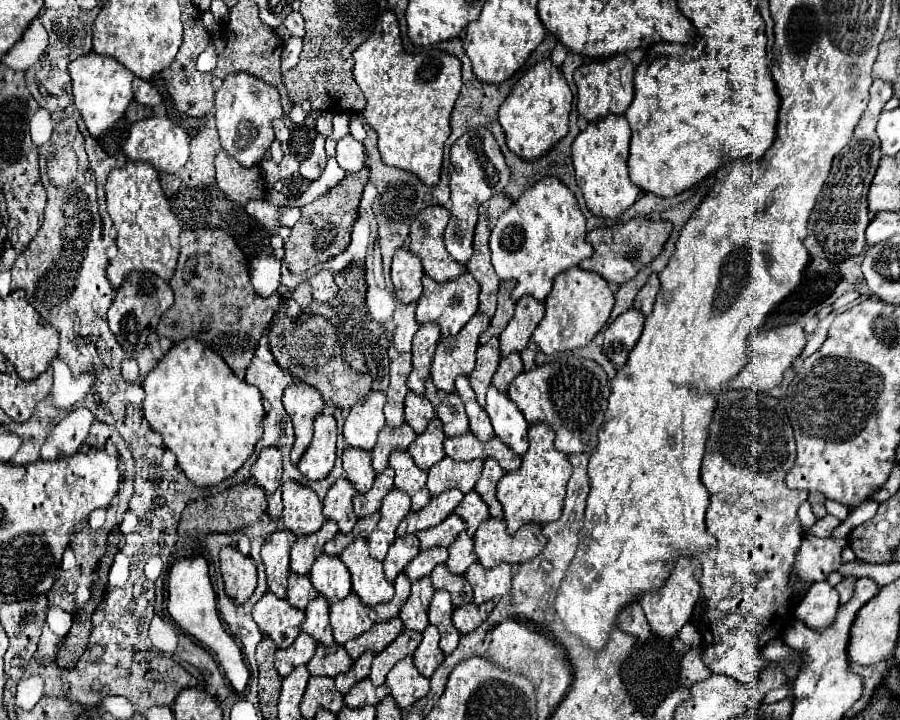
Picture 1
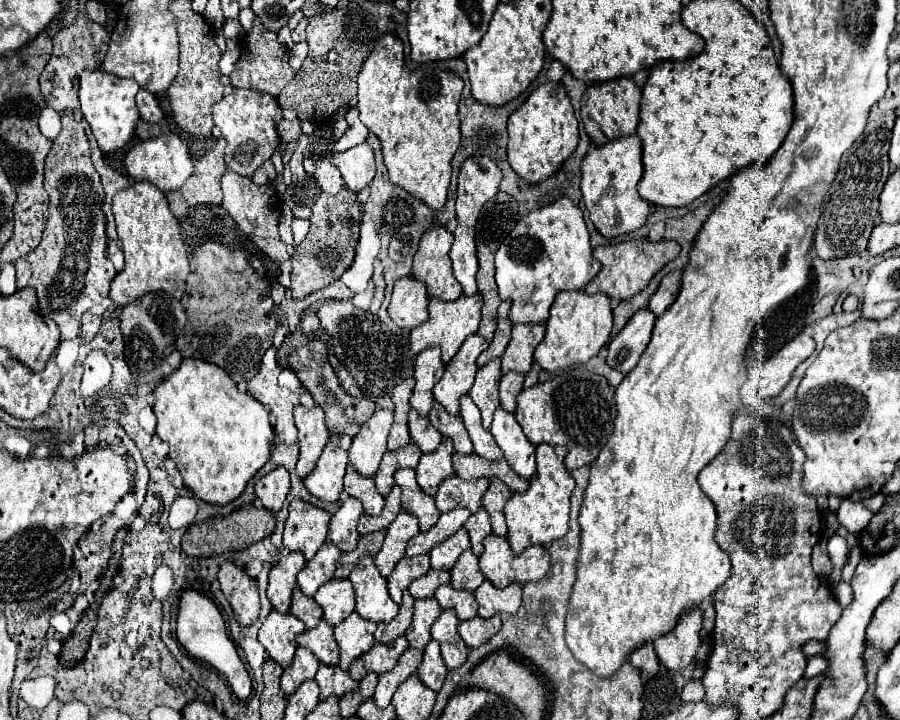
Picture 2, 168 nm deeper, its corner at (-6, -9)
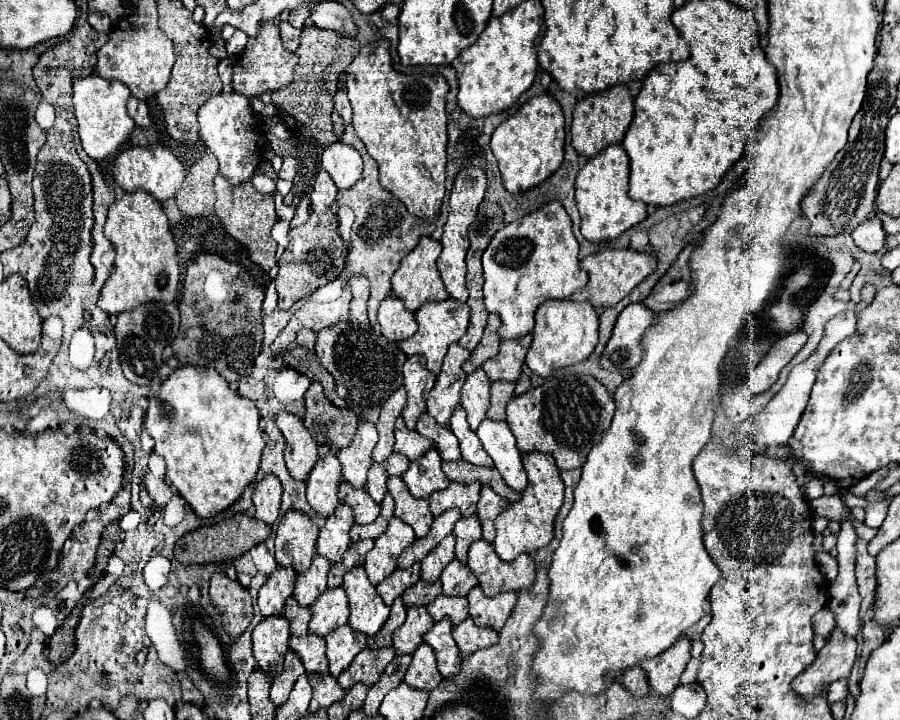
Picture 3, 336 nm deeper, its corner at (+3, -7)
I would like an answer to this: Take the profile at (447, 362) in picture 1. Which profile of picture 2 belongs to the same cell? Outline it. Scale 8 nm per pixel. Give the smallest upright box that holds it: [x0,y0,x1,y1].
[434,334,490,414]

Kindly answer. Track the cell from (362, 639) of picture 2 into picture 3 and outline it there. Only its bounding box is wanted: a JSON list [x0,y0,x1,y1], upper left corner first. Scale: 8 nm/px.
[325,624,367,678]

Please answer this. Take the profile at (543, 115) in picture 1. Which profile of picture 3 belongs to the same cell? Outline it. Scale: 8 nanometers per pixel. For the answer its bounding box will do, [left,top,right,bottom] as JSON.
[491,94,565,192]

